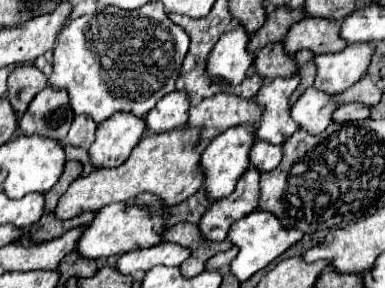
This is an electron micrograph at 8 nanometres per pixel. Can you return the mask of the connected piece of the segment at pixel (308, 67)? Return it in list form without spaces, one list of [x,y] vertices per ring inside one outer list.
[[[308,50],[298,52],[296,54],[296,62],[298,62],[298,74],[302,76],[302,80],[300,80],[300,86],[296,88],[296,92],[292,94],[292,102],[296,102],[302,96],[302,92],[314,84],[314,78],[316,78],[314,54],[312,52],[308,52]]]

